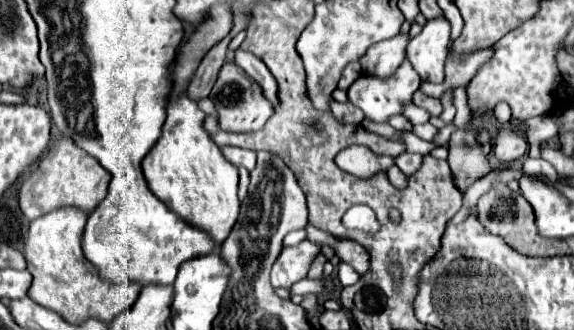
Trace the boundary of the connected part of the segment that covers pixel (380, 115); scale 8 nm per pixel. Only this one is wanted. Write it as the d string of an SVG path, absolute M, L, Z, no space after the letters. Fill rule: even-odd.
M406 61L400 65L400 69L394 75L390 75L386 79L372 77L372 75L360 75L358 81L354 81L354 85L350 85L348 99L352 105L356 105L358 109L364 111L366 119L370 119L374 123L386 123L390 117L402 115L402 107L412 103L412 95L418 89L420 89L420 77L412 69L412 65Z

